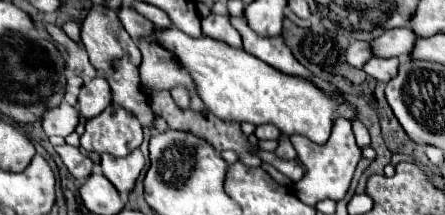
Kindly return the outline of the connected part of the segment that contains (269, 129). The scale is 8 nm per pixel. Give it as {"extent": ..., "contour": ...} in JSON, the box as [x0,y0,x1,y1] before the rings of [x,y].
{"extent":[256,124,280,140],"contour":[[[264,124],[256,128],[256,138],[258,140],[278,140],[280,138],[280,130],[274,128],[272,124]]]}

